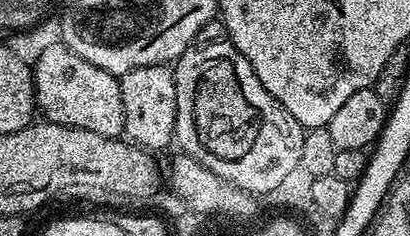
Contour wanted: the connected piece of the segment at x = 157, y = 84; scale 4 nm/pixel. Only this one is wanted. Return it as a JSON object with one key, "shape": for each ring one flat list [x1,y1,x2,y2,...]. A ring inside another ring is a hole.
{"shape":[[165,64,140,66,136,70,128,70,128,74,120,77,118,85,122,95,122,127,125,135,138,147,155,154,161,153,161,148,173,145,176,126,176,82,173,67]]}

